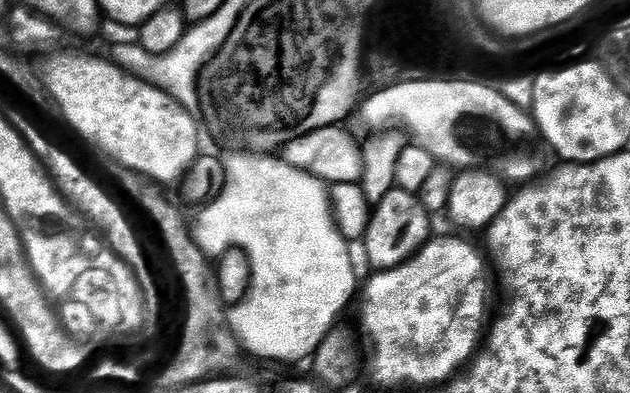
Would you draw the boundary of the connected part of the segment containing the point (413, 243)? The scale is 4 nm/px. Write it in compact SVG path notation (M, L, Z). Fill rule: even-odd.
M392 189L376 203L372 211L369 227L363 239L365 258L374 267L374 271L394 270L409 261L426 242L430 241L429 234L430 211L426 210L418 195L406 190Z

